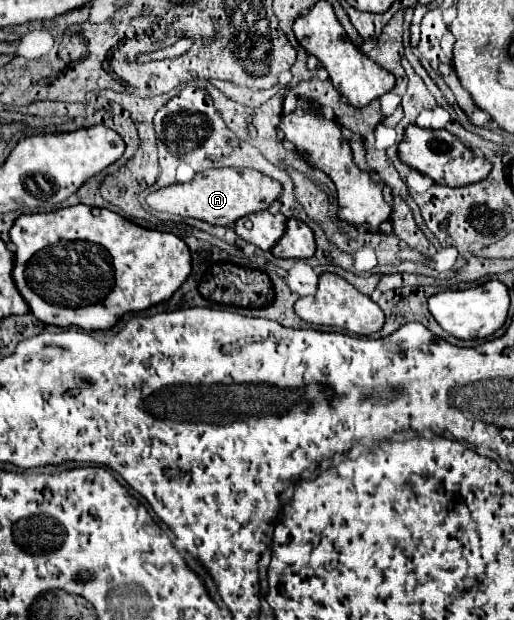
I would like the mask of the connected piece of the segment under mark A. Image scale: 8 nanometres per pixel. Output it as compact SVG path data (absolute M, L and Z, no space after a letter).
M209 169L197 173L187 183L175 183L163 189L157 189L147 195L147 205L155 211L183 215L183 217L195 217L213 225L231 225L243 215L257 213L269 209L269 205L279 197L281 183L275 179L269 179L267 175L261 175L253 169Z

